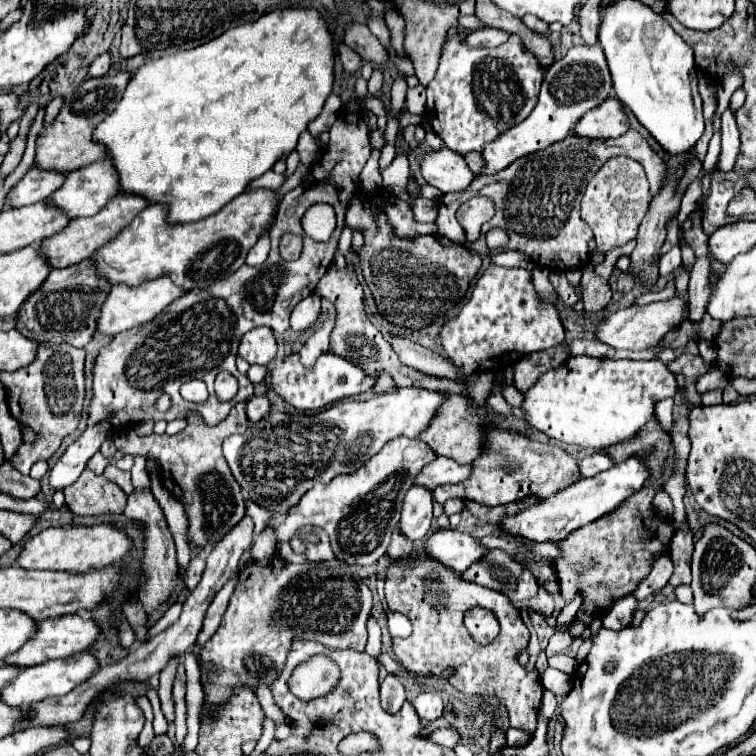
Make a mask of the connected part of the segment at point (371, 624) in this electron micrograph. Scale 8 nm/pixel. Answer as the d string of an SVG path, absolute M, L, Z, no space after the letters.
M368 617L368 645L366 645L366 653L370 653L372 657L380 657L380 625L376 623L374 617Z

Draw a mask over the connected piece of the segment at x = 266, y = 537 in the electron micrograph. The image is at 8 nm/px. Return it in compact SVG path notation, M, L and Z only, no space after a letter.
M268 527L262 535L256 535L254 539L254 547L252 551L252 559L262 559L262 557L270 557L276 551L276 531L272 527Z

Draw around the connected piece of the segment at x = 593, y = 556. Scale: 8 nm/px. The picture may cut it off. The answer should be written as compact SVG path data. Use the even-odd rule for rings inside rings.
M652 417L630 441L610 445L602 451L614 463L622 463L630 457L640 457L650 469L650 477L646 485L622 501L614 513L608 513L606 517L600 517L598 521L584 525L582 529L570 533L570 537L558 541L560 557L552 559L552 563L556 569L556 581L560 585L562 599L570 603L576 595L580 595L582 601L590 601L594 605L594 617L604 617L614 601L632 595L638 589L638 585L648 577L654 559L670 551L670 541L676 533L672 519L658 515L652 505L654 495L662 489L662 473L670 451L670 435L660 427L656 417Z

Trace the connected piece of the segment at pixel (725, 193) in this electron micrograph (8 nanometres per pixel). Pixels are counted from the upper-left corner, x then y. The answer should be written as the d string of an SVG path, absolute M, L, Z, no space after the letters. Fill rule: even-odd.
M714 171L710 175L710 191L704 199L704 233L712 235L718 227L724 227L730 223L726 217L726 207L732 195L736 195L736 187L732 187L732 175L736 171Z

